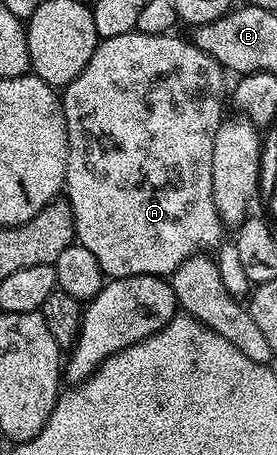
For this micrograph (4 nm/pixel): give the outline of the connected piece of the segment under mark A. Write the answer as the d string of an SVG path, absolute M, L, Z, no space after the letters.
M134 30L130 33L122 33L122 37L110 37L109 39L100 39L94 49L94 57L90 57L90 61L86 65L86 69L82 69L82 73L78 73L78 77L74 77L74 81L70 81L67 87L62 91L62 102L64 104L64 116L66 117L66 133L68 134L68 156L66 157L66 173L64 174L64 186L66 188L66 198L68 204L72 207L74 213L74 221L76 222L76 238L75 242L79 246L90 249L90 253L94 253L94 258L98 260L98 265L102 265L105 276L113 279L121 279L122 277L130 277L131 275L159 275L161 277L171 276L173 271L178 269L178 265L182 265L182 261L189 256L199 252L201 249L212 249L216 242L220 239L220 231L222 232L222 224L218 213L214 209L214 193L212 192L212 158L214 157L214 133L220 128L222 116L225 114L224 103L226 107L226 87L224 91L224 75L225 68L215 63L206 53L202 53L202 49L196 47L195 42L179 39L176 33L166 35L147 35L141 31Z

